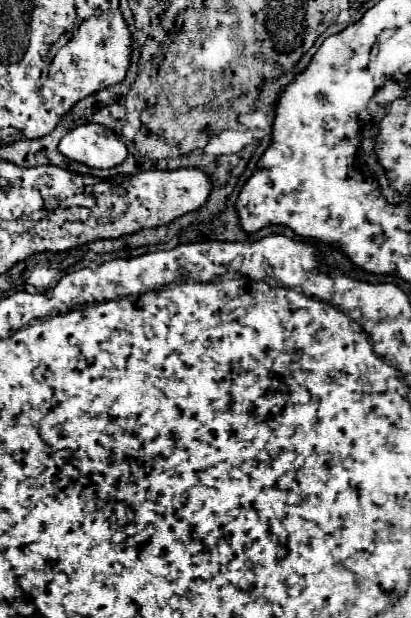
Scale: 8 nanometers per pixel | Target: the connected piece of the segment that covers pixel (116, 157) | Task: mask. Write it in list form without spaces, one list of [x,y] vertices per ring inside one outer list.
[[[82,124],[70,130],[60,140],[58,150],[66,158],[92,168],[114,168],[128,156],[120,136],[102,124]]]

